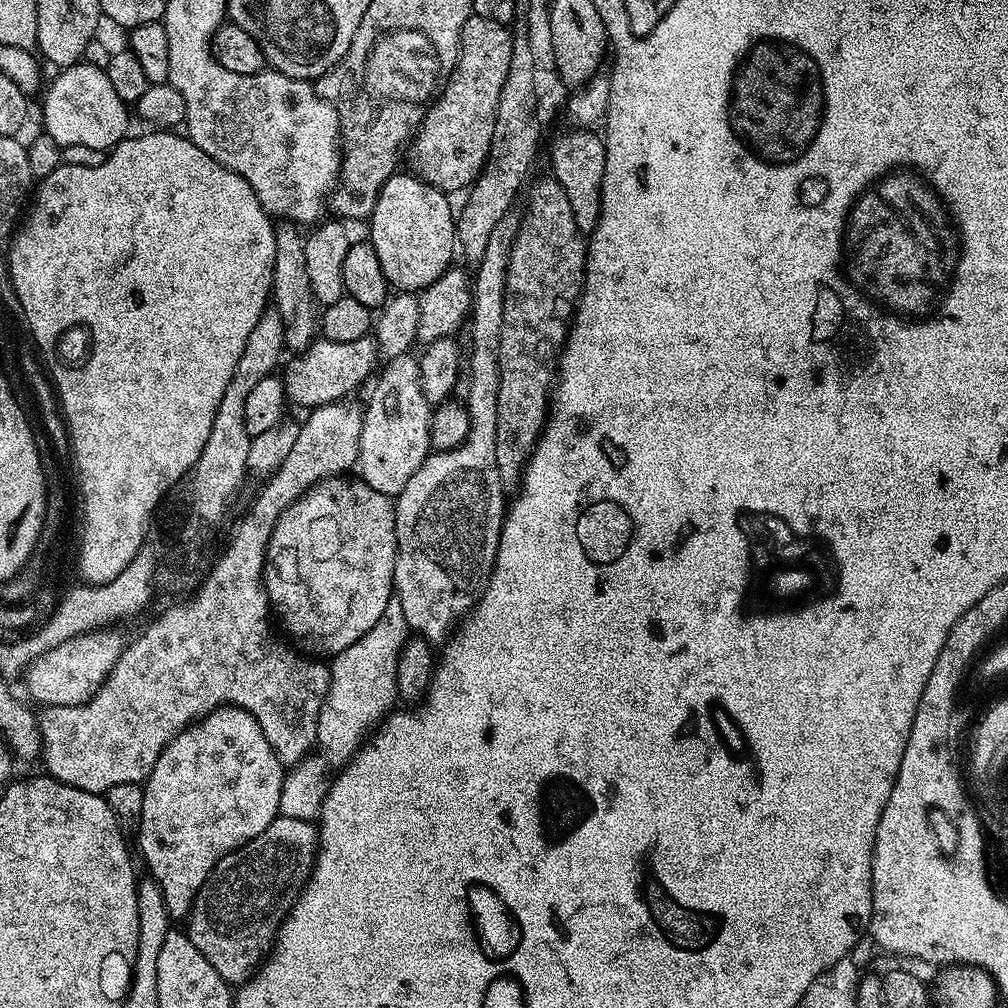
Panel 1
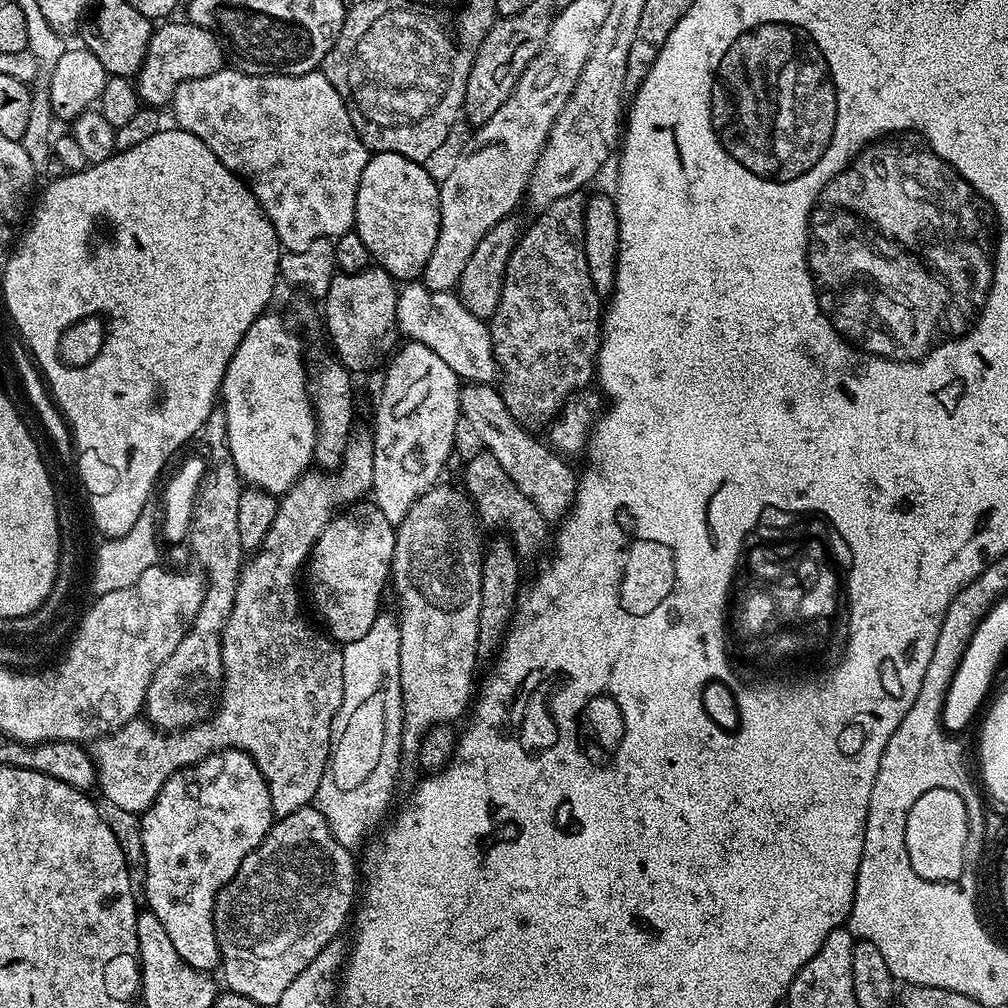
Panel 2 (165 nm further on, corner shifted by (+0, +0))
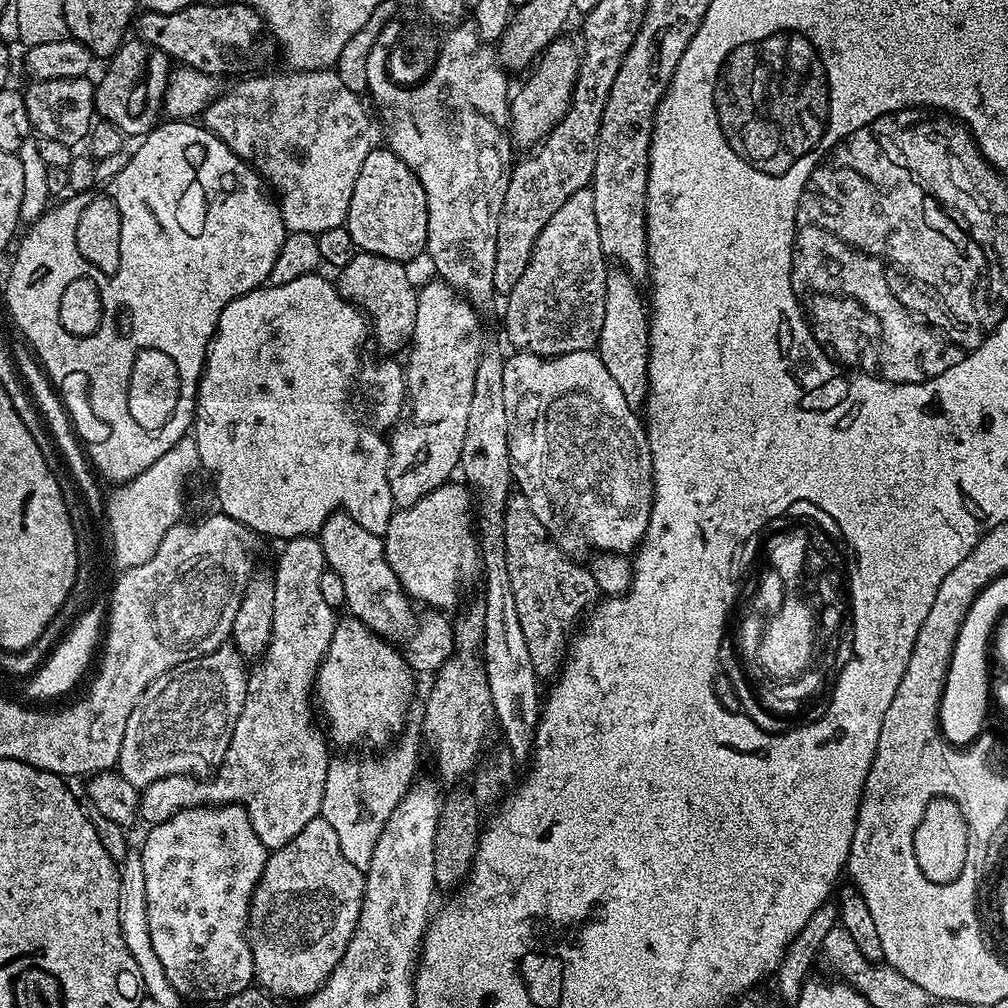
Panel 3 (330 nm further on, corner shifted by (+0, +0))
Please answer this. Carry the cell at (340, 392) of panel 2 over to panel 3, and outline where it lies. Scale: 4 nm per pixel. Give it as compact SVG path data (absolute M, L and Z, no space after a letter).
M342 511L332 512L330 518L326 518L318 539L327 571L342 578L343 607L352 611L349 612L351 619L361 620L368 629L389 642L399 642L403 658L413 673L437 672L456 649L452 620L444 617L447 615L440 610L424 610L420 620L416 617L413 601L400 585L392 564L386 562L383 539L363 529Z

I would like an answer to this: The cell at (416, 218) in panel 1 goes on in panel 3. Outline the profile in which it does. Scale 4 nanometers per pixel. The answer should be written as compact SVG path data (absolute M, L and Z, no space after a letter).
M387 146L373 147L366 154L366 162L362 162L362 170L358 170L358 178L354 182L354 198L350 198L347 228L350 238L354 238L357 249L370 254L378 254L382 258L390 258L401 262L409 262L416 255L423 253L428 246L428 211L426 210L426 190L422 190L422 182Z

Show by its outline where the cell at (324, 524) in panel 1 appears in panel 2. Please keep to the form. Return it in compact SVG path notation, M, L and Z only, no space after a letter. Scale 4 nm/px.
M356 502L351 505L352 512L345 516L333 515L332 521L325 526L318 542L313 546L308 556L306 576L308 572L308 588L312 591L312 604L318 615L324 619L323 627L327 635L341 645L354 642L374 626L376 617L381 615L380 595L384 592L384 584L389 583L394 558L394 542L396 530L387 521L386 514L378 510L375 502Z

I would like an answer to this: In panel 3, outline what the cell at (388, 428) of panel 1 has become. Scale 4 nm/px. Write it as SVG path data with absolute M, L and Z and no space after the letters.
M432 278L425 288L419 289L416 301L418 314L414 318L408 364L403 369L406 415L390 433L388 482L393 505L402 508L410 507L418 498L430 494L430 490L449 483L459 469L462 442L466 442L466 422L470 418L470 398L474 398L474 374L478 374L478 362L486 352L484 328L475 312L477 309L449 284Z

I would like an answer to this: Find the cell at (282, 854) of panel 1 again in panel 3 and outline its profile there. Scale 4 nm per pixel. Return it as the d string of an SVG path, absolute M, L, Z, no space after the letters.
M322 815L314 817L310 822L306 822L306 826L294 838L290 838L290 842L286 842L286 846L275 849L269 855L264 872L260 875L260 881L256 883L256 889L252 895L252 901L248 907L248 945L250 946L250 954L254 962L255 983L259 985L263 991L271 994L273 997L280 996L300 996L299 998L307 998L315 994L322 985L330 978L330 974L334 970L334 966L338 966L338 962L342 958L342 954L346 954L346 946L350 942L350 938L354 934L354 930L358 926L358 914L362 910L362 902L364 901L364 877L365 873L358 866L354 866L342 854L341 843L338 840L338 834L334 827L330 826Z

